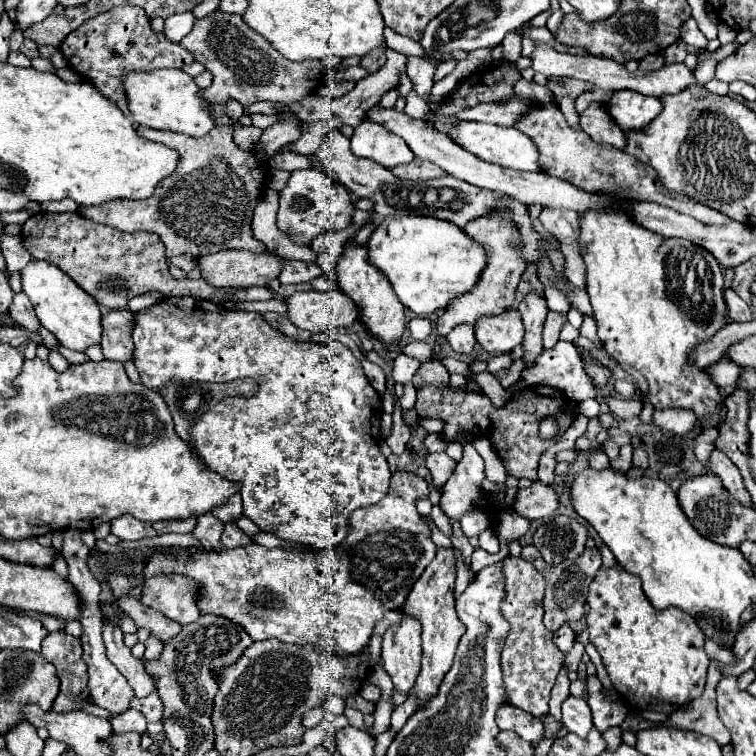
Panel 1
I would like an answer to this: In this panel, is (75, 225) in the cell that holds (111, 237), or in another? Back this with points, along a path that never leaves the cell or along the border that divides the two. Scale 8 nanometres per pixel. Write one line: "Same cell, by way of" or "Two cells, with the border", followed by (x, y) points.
Same cell, by way of (93, 226)

